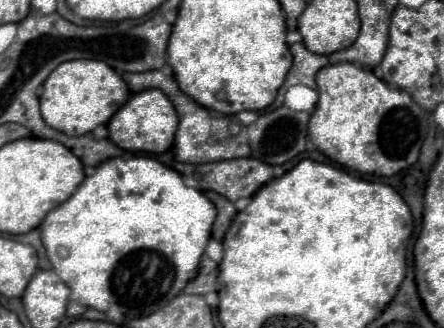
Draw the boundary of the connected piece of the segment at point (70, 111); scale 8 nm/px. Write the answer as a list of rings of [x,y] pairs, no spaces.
[[[75,59],[75,61],[61,63],[47,77],[47,81],[43,85],[43,93],[41,93],[41,115],[49,127],[53,127],[65,135],[77,137],[77,135],[85,135],[85,133],[93,131],[97,125],[107,123],[113,117],[113,113],[117,113],[117,109],[121,109],[121,105],[125,105],[127,99],[129,99],[127,83],[109,65],[105,65],[103,61],[95,61],[95,59]]]

